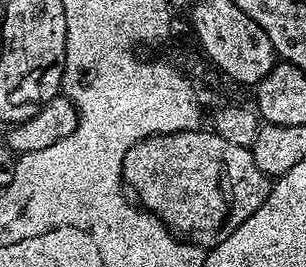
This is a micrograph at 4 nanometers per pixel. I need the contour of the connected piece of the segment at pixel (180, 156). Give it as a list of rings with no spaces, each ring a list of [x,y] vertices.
[[[212,130],[192,132],[168,132],[162,136],[149,136],[127,150],[121,167],[122,181],[131,189],[136,203],[168,226],[170,232],[184,238],[188,243],[208,250],[227,234],[235,234],[267,198],[271,187],[270,177],[255,166],[250,149],[235,146],[227,138],[219,138]]]

